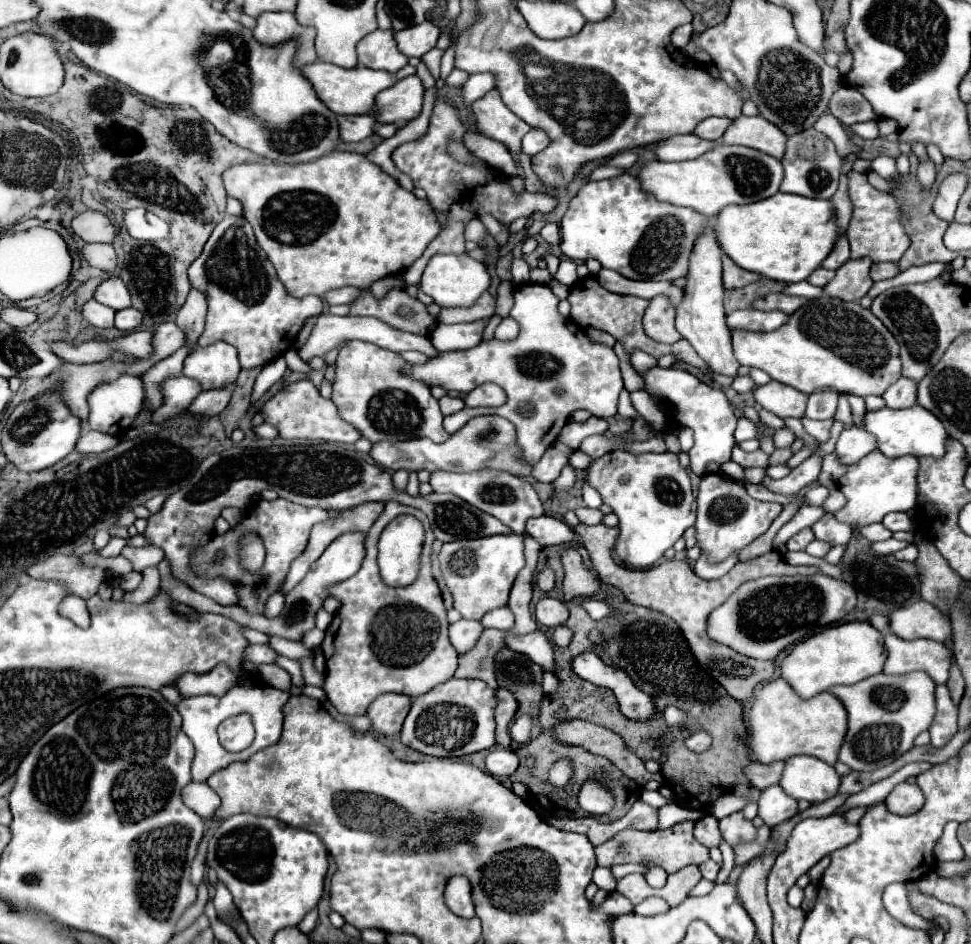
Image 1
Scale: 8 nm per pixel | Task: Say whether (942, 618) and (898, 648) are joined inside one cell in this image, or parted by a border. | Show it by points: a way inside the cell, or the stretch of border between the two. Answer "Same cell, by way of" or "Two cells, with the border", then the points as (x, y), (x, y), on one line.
Two cells, with the border (888, 631), (893, 632), (895, 635), (897, 635), (897, 637), (902, 637), (906, 640), (927, 638), (945, 644)

